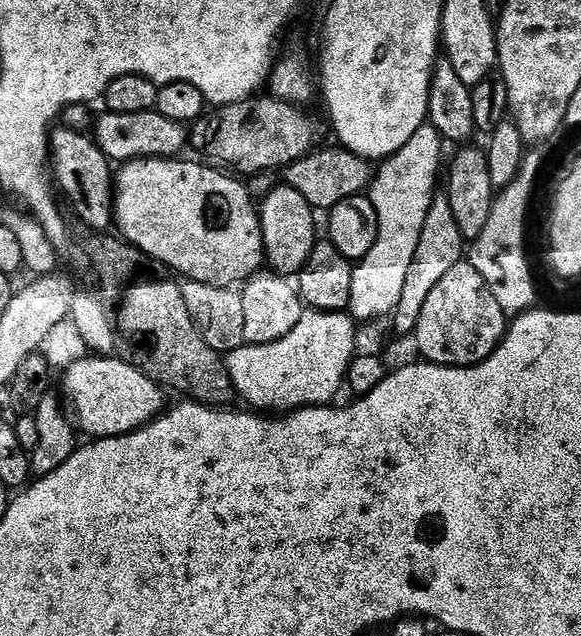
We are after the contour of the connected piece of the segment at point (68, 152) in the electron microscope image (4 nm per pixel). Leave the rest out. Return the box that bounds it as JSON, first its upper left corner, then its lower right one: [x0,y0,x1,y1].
[49,127,114,232]

